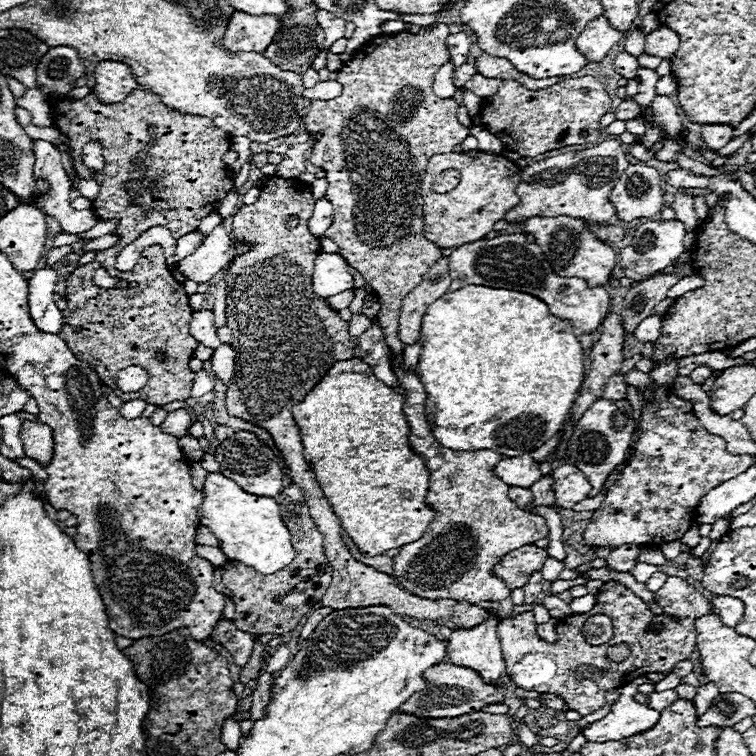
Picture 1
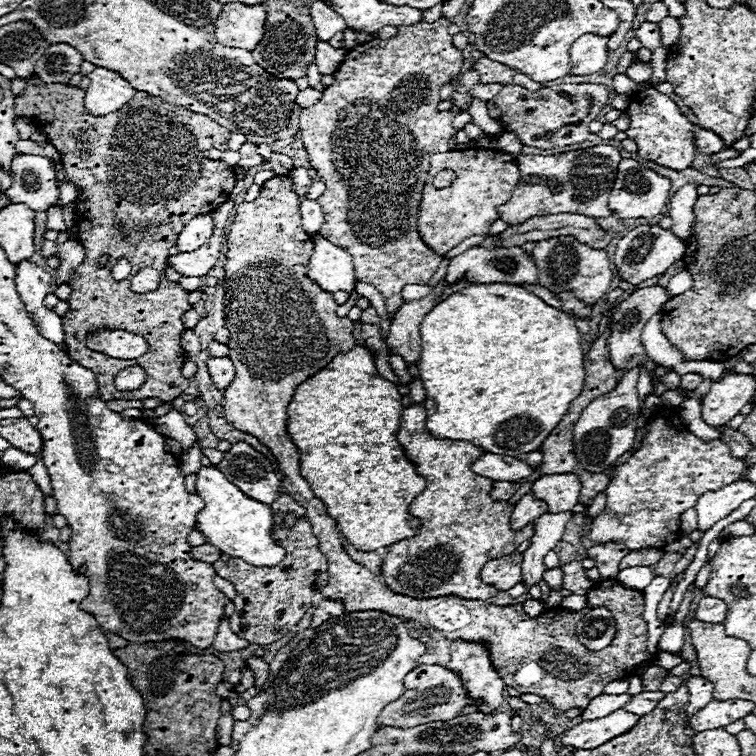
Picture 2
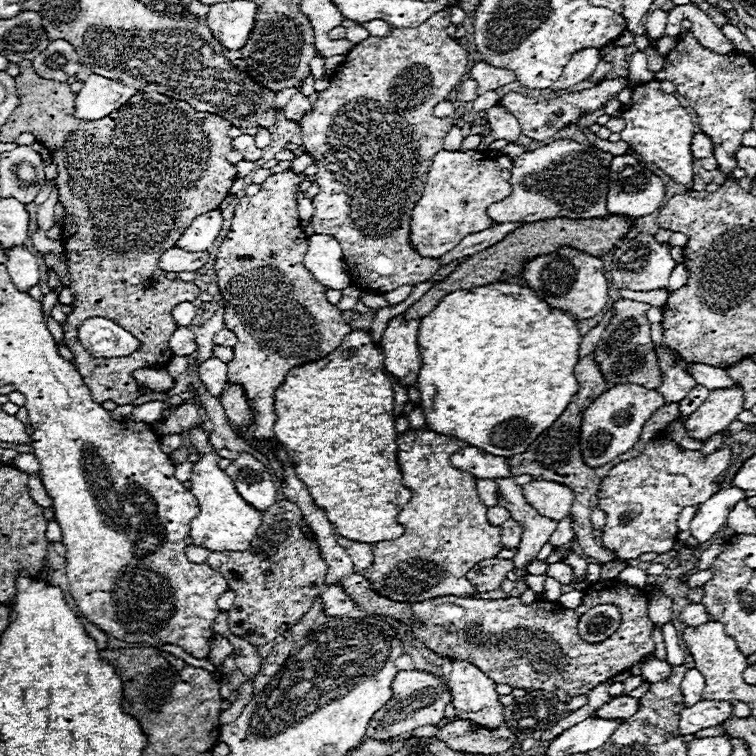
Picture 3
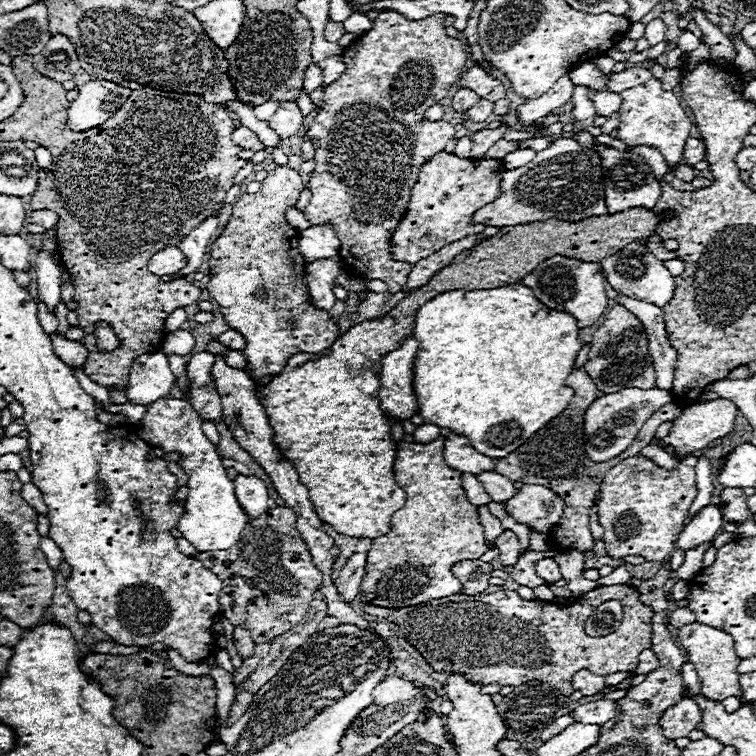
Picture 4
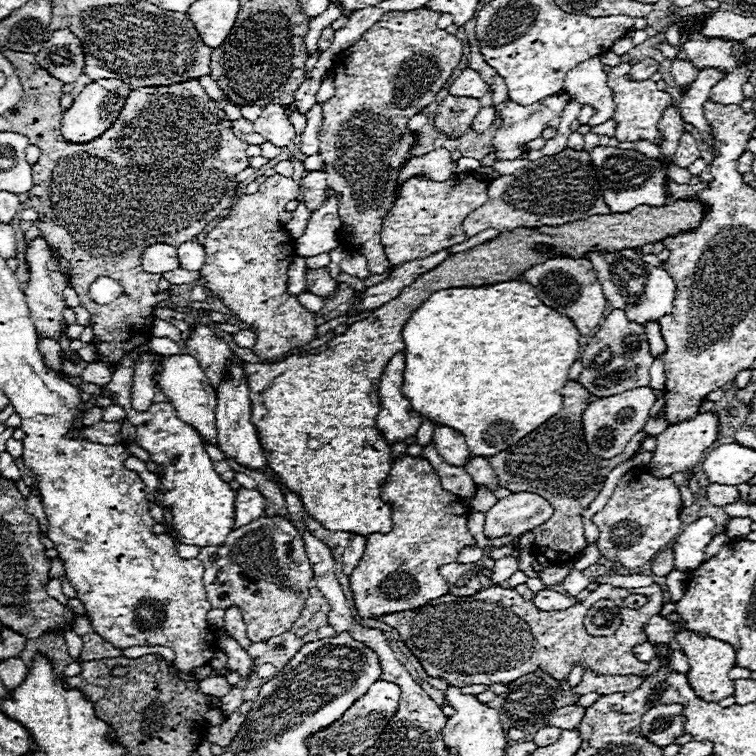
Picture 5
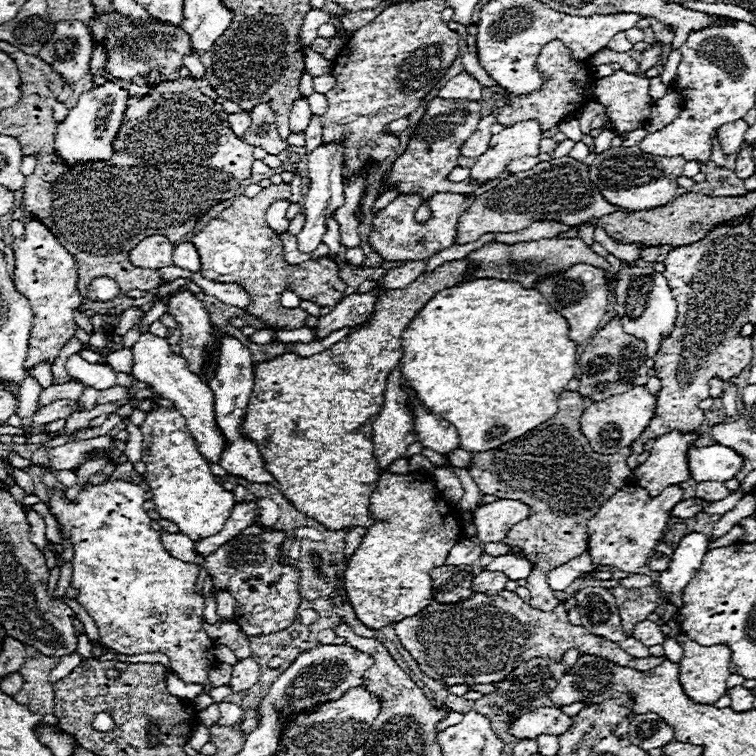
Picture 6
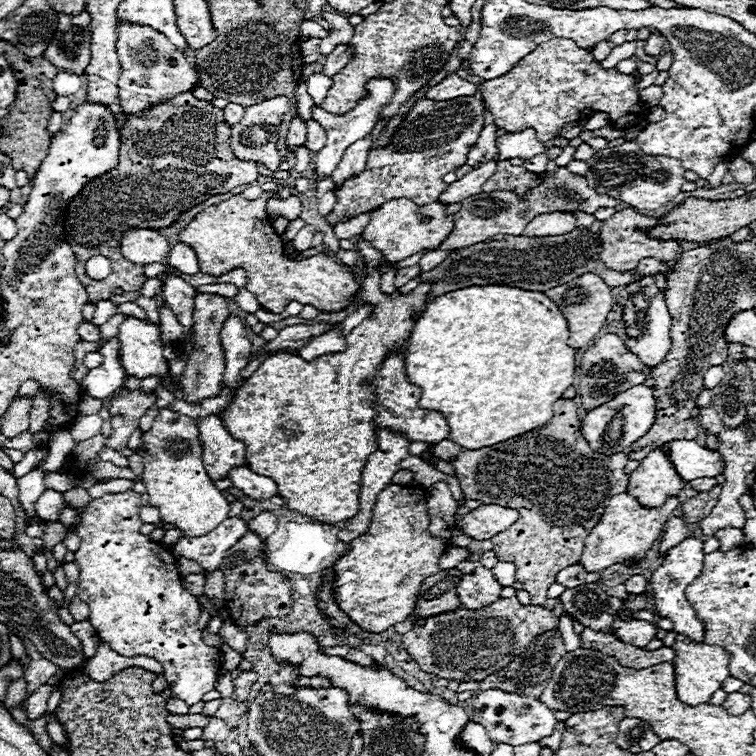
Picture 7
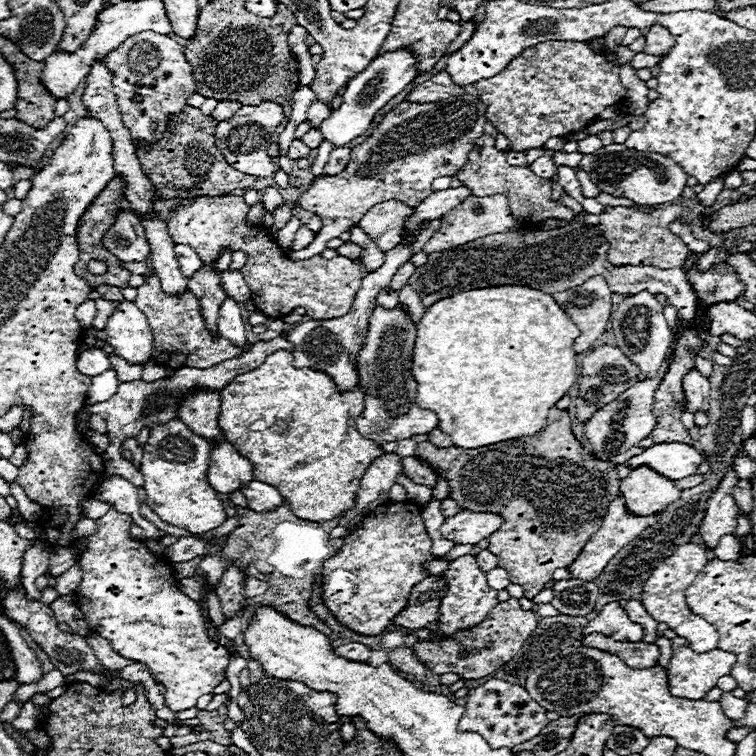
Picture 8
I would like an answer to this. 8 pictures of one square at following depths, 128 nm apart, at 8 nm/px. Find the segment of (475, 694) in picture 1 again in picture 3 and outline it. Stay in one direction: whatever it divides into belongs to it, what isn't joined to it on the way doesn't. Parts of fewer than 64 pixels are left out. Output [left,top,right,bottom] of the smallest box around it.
[364,670,452,740]

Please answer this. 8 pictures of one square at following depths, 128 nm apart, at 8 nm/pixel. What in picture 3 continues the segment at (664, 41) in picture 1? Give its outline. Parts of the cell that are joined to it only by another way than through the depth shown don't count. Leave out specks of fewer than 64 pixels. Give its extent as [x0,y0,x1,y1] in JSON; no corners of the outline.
[664,4,734,54]

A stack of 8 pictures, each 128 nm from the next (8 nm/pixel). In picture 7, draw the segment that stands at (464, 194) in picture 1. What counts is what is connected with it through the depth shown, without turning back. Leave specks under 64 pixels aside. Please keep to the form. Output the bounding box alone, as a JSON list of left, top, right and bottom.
[362,198,454,262]

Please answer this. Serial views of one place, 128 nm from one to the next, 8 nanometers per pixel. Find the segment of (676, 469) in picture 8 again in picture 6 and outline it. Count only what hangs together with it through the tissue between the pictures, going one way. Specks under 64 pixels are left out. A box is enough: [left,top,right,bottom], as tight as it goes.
[688,444,744,482]

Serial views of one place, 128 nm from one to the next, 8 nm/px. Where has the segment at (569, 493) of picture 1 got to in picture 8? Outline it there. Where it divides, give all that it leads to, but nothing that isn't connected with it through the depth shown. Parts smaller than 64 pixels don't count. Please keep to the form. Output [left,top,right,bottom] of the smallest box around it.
[440,510,502,544]

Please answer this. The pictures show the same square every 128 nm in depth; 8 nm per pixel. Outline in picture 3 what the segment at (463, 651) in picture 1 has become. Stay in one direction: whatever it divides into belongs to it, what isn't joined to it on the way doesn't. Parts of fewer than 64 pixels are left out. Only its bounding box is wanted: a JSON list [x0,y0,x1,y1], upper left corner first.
[446,660,504,728]

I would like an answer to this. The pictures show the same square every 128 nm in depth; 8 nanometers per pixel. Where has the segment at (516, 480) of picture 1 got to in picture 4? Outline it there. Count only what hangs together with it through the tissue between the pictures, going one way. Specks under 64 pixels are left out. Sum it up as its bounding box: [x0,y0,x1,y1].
[444,434,496,474]

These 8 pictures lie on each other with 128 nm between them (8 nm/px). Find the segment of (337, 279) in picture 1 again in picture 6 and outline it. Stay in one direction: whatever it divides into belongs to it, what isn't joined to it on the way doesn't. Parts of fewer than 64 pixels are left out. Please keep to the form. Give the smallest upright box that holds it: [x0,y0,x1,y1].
[296,144,344,252]

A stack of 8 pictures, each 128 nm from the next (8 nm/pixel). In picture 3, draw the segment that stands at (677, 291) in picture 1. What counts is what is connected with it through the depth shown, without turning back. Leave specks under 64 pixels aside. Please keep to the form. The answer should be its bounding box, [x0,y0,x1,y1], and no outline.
[668,264,688,292]

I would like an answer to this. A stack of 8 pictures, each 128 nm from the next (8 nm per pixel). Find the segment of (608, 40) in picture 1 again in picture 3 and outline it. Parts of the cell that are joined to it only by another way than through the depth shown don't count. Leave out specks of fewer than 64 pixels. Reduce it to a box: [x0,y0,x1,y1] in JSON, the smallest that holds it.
[552,48,600,90]

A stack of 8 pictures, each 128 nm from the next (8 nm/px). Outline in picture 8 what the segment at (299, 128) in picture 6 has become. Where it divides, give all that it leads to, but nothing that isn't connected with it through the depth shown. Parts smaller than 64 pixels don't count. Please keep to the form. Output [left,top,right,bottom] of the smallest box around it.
[288,140,310,160]

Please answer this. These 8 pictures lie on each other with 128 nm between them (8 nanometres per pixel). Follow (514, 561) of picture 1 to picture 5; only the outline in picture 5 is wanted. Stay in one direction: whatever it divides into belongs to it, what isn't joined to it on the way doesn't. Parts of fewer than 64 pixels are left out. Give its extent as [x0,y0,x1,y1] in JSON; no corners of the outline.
[440,562,482,596]

